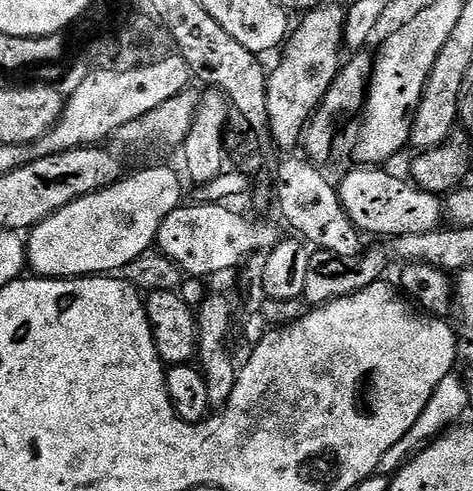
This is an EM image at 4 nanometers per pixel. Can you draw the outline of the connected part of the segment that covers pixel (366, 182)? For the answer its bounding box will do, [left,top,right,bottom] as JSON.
[339,167,443,239]

